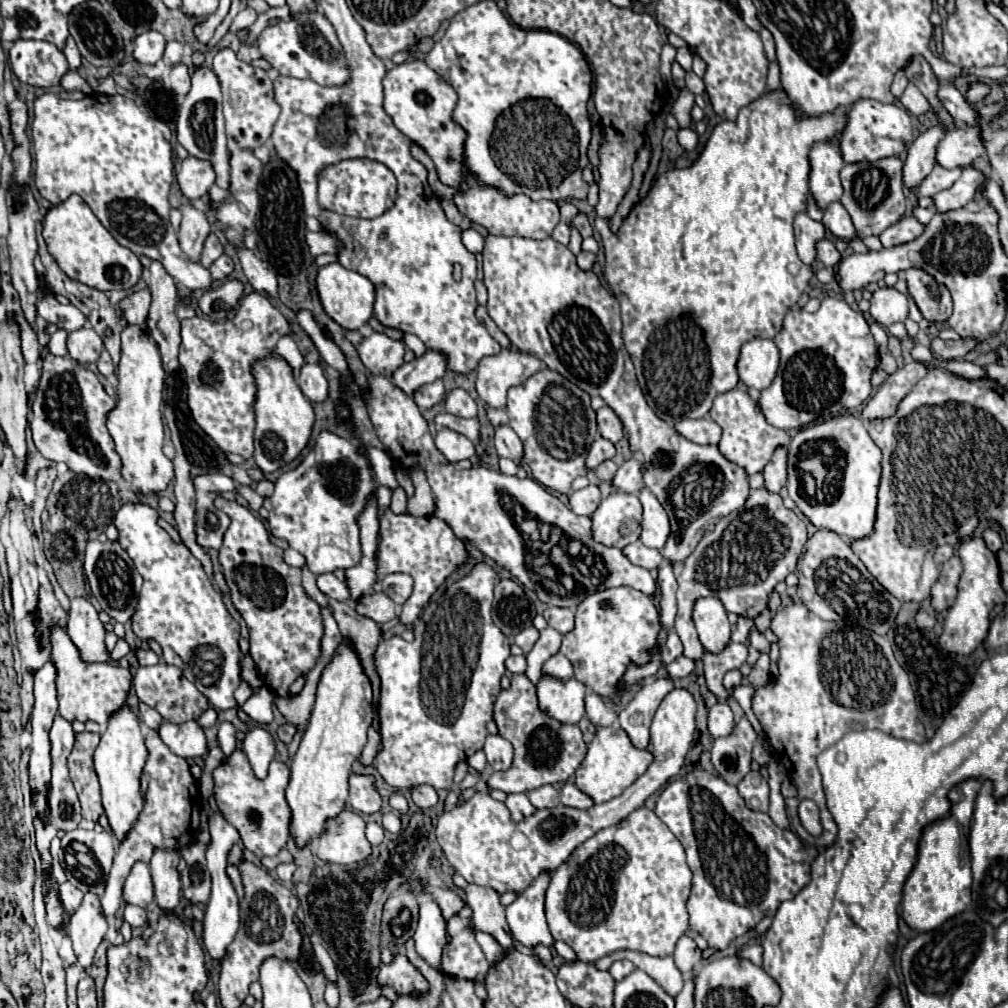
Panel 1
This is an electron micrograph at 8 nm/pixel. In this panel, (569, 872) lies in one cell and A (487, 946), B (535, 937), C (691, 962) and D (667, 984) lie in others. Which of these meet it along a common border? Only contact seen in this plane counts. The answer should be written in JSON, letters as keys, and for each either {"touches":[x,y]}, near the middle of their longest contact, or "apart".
{"A":"apart","B":{"touches":[544,909]},"C":{"touches":[677,942]},"D":{"touches":[633,951]}}

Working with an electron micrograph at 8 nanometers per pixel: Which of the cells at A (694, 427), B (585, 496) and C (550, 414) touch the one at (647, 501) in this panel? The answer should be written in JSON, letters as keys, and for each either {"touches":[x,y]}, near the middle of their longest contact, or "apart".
{"A":"apart","B":"apart","C":"apart"}

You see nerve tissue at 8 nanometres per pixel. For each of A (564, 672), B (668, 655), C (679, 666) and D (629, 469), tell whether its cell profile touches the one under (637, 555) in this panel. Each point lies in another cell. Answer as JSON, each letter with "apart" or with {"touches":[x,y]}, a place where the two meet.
{"A":"apart","B":"apart","C":"apart","D":"apart"}

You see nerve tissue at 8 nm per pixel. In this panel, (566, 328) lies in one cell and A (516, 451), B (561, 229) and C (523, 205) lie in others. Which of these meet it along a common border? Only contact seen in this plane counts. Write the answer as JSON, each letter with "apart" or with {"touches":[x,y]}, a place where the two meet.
{"A":"apart","B":{"touches":[558,242]},"C":{"touches":[519,236]}}

